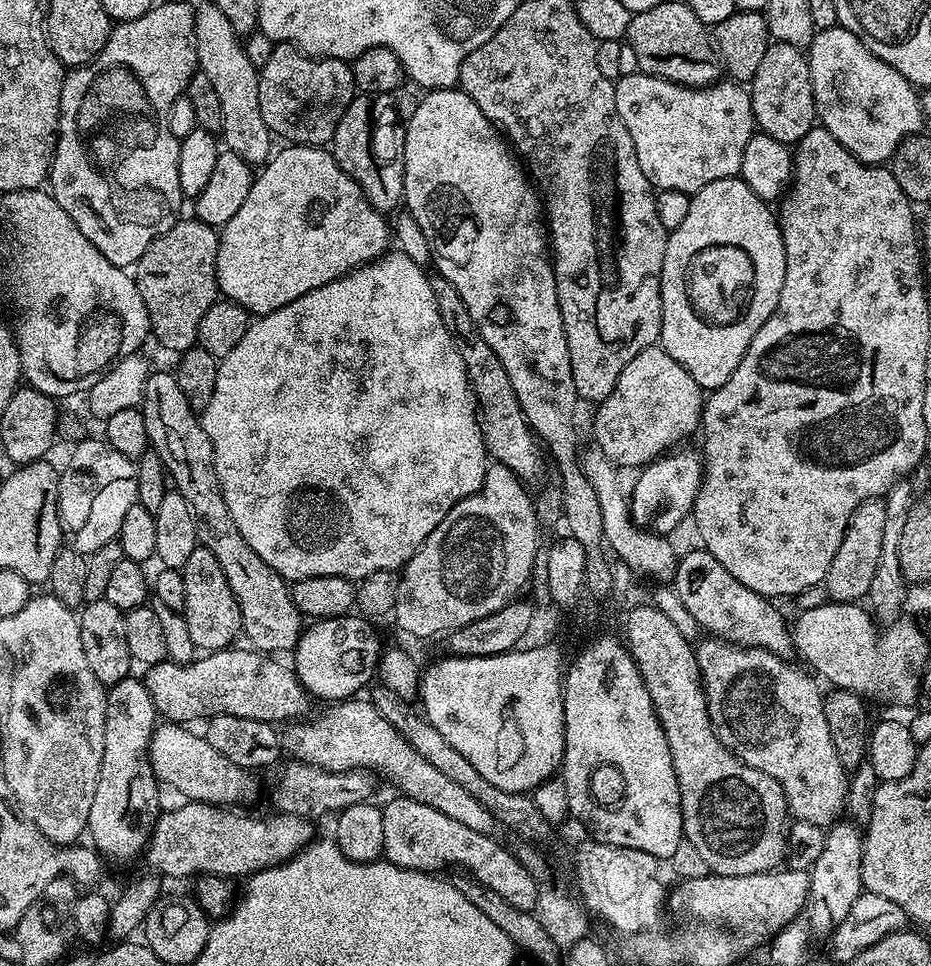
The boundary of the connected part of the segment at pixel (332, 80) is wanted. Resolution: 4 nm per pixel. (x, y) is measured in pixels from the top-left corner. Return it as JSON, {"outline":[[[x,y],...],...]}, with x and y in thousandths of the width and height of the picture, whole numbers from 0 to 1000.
{"outline":[[[296,46],[290,60],[278,72],[277,81],[277,110],[281,114],[281,126],[286,126],[293,142],[301,141],[310,150],[333,149],[348,151],[353,148],[376,106],[385,98],[385,92],[378,71],[368,62],[353,62],[342,58],[332,58],[313,46]]]}

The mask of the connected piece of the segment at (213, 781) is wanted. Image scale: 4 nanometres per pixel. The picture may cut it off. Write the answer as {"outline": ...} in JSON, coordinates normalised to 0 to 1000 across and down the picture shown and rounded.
{"outline":[[[184,747],[169,748],[163,758],[163,767],[159,772],[159,788],[163,791],[163,802],[168,804],[173,813],[186,816],[189,820],[194,820],[199,829],[211,829],[213,831],[223,831],[235,834],[253,834],[249,832],[269,831],[279,820],[279,812],[274,807],[272,800],[265,795],[256,793],[247,789],[230,772],[226,772],[222,761],[209,762],[205,758],[205,753],[197,749],[186,749]]]}

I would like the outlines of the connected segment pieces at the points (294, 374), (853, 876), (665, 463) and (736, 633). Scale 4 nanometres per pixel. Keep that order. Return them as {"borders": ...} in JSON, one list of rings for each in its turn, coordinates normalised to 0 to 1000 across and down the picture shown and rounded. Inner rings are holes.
{"borders":[[[[418,259],[400,272],[390,273],[388,277],[381,277],[378,282],[372,283],[366,290],[350,292],[350,296],[342,296],[342,300],[333,300],[329,304],[324,304],[324,308],[320,308],[290,325],[272,330],[267,334],[264,346],[260,346],[260,352],[256,354],[256,358],[251,358],[251,362],[247,362],[247,366],[240,369],[234,376],[233,393],[230,395],[230,404],[226,409],[224,418],[217,425],[217,438],[230,462],[230,482],[234,491],[236,506],[243,516],[243,524],[247,524],[247,536],[251,536],[251,545],[256,545],[260,557],[264,557],[269,569],[273,569],[273,573],[277,573],[277,578],[281,578],[281,582],[286,582],[286,586],[290,586],[310,602],[338,596],[371,596],[373,600],[386,602],[392,596],[402,594],[406,590],[425,592],[433,589],[434,585],[440,582],[443,575],[451,568],[453,561],[458,561],[458,557],[468,548],[470,540],[475,540],[475,536],[479,536],[479,532],[483,532],[483,528],[488,524],[492,524],[492,520],[496,520],[503,513],[508,513],[518,503],[526,473],[520,466],[520,454],[516,448],[516,432],[511,425],[511,413],[503,394],[501,379],[496,379],[496,366],[492,366],[492,358],[488,358],[488,350],[483,350],[483,346],[475,333],[475,325],[470,321],[470,313],[464,299],[461,283],[455,282],[459,281],[452,274],[440,271],[440,267],[436,267],[436,263],[432,263],[429,259]]],[[[899,851],[886,860],[883,884],[879,884],[879,892],[874,892],[868,903],[870,921],[866,937],[866,955],[873,966],[895,965],[907,953],[909,946],[913,946],[913,938],[922,934],[926,922],[924,910],[927,883],[926,861],[919,853]]],[[[730,462],[719,466],[712,472],[707,472],[686,490],[687,493],[677,505],[679,539],[689,548],[700,552],[722,553],[722,550],[743,534],[743,521],[752,506],[752,498],[756,496],[756,477],[753,469],[743,464]],[[700,522],[709,522],[704,526]]],[[[748,565],[744,571],[729,577],[724,610],[751,649],[760,653],[757,655],[781,663],[783,667],[794,667],[796,671],[821,671],[843,681],[852,678],[847,643],[842,643],[841,636],[829,626],[832,624],[806,611],[806,607],[797,607],[797,602],[793,602],[793,598],[755,566]]]]}

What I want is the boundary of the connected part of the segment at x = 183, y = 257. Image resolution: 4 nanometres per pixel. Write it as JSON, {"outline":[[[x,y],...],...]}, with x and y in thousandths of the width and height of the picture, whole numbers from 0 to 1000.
{"outline":[[[194,226],[178,242],[165,248],[153,263],[153,267],[144,274],[144,289],[148,296],[148,304],[153,304],[153,313],[157,313],[157,325],[163,334],[161,344],[176,360],[187,366],[194,366],[212,355],[213,337],[217,333],[217,325],[226,321],[226,317],[234,310],[232,297],[232,268],[236,245],[233,237],[218,232],[209,226]]]}

